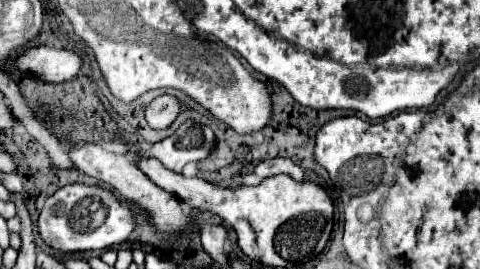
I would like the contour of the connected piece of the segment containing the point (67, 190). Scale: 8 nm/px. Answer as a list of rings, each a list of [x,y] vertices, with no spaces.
[[[69,184],[57,190],[45,200],[45,206],[37,218],[39,236],[49,248],[59,252],[105,250],[125,242],[135,226],[135,218],[125,204],[121,204],[109,190],[87,184]]]

